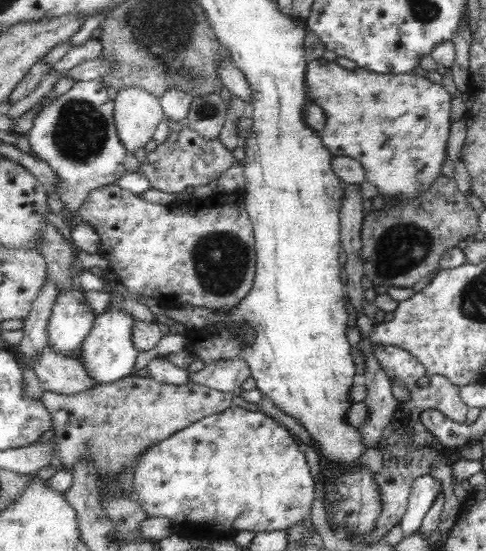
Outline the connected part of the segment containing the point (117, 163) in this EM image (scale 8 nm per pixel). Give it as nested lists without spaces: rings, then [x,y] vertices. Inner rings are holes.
[[[98,80],[75,82],[67,93],[37,113],[28,138],[33,151],[59,176],[55,192],[70,209],[79,211],[92,189],[117,184],[126,173],[123,161],[127,151],[116,132],[114,102]]]

